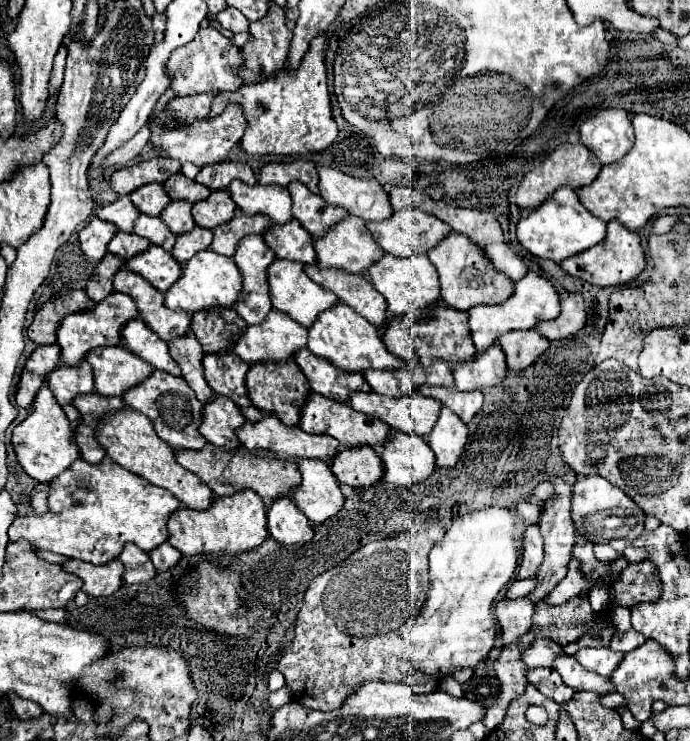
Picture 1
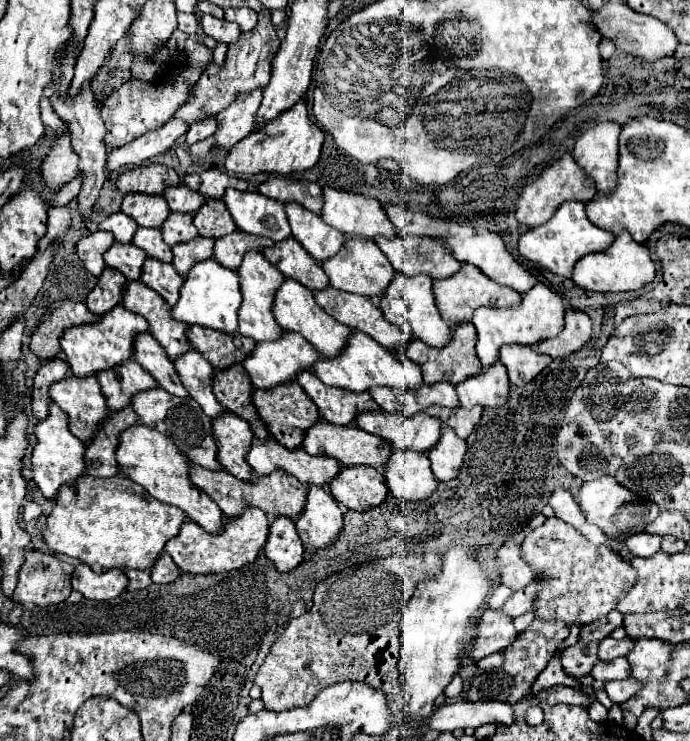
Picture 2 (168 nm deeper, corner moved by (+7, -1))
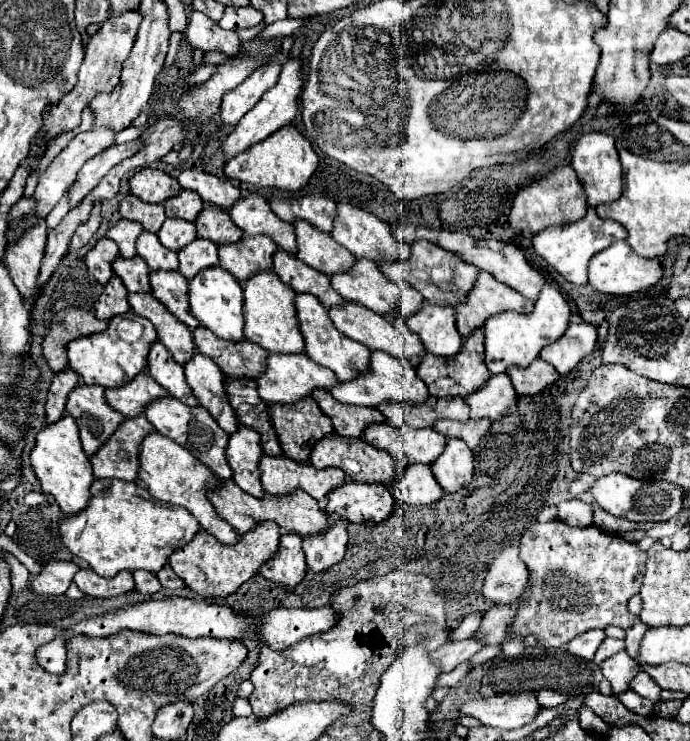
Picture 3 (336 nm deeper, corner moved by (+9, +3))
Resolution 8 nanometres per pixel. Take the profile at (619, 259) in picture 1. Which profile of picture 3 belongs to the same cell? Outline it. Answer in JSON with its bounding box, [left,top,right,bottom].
[588,241,662,295]

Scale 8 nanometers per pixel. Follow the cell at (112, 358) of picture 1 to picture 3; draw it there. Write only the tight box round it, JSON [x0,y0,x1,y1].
[106,373,168,417]

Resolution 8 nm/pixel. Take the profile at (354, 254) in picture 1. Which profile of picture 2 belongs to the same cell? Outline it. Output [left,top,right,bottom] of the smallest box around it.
[322,237,394,297]

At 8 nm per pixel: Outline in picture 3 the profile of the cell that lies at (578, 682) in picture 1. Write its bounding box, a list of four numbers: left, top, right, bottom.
[632,671,660,703]

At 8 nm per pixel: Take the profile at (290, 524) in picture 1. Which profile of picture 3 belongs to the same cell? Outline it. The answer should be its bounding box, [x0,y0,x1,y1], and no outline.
[260,533,306,587]

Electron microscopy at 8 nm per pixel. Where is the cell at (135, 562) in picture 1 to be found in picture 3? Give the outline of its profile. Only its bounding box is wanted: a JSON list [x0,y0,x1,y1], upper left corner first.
[134,571,160,595]

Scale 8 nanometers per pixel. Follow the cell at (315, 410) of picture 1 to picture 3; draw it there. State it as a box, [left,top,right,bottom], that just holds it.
[310,433,396,485]

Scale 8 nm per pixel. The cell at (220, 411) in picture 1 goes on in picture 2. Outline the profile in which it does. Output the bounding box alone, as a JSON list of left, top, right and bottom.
[214,413,254,481]

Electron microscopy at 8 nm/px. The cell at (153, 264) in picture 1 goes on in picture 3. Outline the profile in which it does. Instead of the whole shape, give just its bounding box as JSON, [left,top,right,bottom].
[150,271,198,329]

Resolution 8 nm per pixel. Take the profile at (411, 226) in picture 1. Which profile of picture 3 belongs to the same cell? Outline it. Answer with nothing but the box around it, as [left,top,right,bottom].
[378,241,476,305]

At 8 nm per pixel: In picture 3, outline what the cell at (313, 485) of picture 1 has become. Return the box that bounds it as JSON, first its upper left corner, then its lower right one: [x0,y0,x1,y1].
[302,513,346,573]

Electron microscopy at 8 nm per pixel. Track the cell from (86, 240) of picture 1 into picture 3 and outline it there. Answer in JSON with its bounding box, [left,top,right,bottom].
[84,237,118,285]

